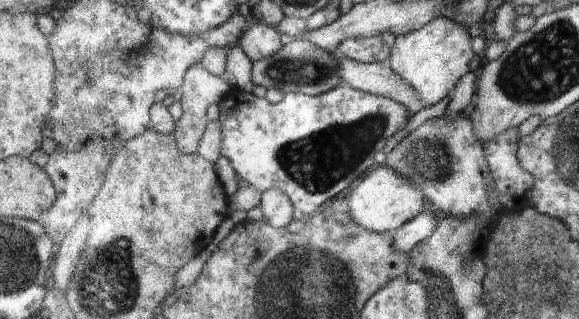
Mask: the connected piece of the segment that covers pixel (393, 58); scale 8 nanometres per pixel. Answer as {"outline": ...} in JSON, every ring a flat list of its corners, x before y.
{"outline":[[436,17,422,28,396,36,388,63,396,76,421,96,425,106,448,98,458,81,472,71,472,68,476,68,468,28,446,17]]}

